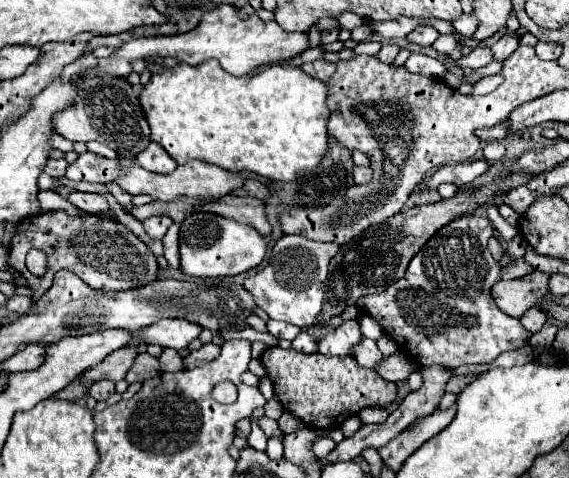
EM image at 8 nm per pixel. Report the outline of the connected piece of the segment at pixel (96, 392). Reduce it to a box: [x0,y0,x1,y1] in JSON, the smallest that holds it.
[87,380,115,400]

